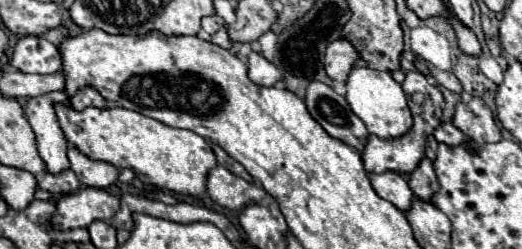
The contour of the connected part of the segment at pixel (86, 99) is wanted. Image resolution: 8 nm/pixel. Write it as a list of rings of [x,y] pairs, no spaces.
[[[85,88],[85,90],[79,90],[79,92],[71,98],[71,106],[73,106],[75,110],[83,110],[83,108],[87,108],[87,106],[107,108],[107,102],[101,98],[101,94],[97,94],[97,90]]]

